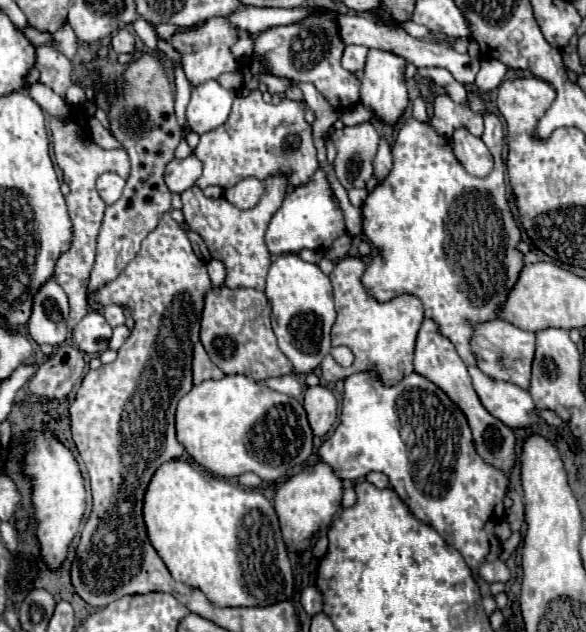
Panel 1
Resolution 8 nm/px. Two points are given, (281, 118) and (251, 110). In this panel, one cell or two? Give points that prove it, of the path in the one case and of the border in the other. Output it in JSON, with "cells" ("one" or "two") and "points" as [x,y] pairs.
{"cells":"one","points":[[266,110]]}

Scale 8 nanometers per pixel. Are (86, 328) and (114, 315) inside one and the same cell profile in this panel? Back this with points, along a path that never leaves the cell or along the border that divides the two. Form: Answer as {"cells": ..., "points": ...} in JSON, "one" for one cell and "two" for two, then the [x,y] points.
{"cells":"two","points":[[98,307],[99,311],[104,315],[106,322],[108,322],[108,324],[110,324],[110,326],[113,329]]}

